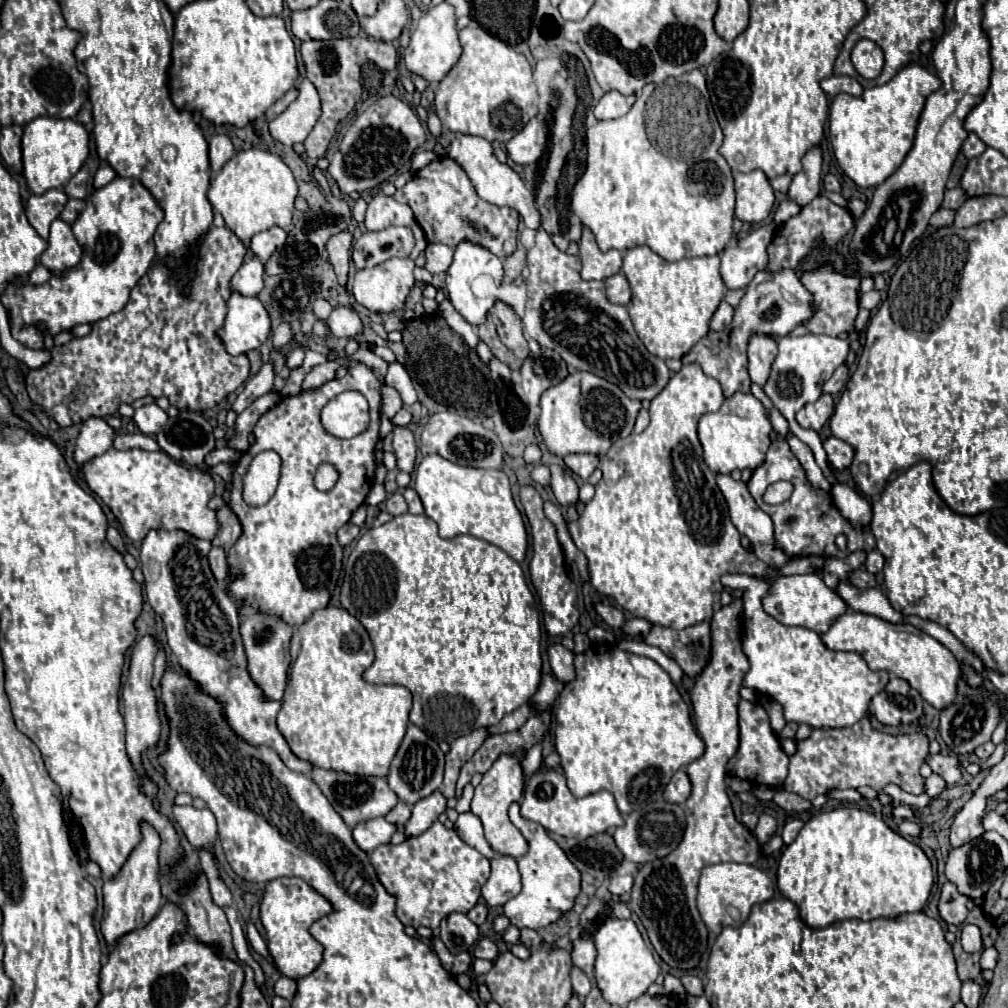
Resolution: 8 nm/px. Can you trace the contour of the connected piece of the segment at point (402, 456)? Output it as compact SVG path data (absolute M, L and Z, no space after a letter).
M394 424L392 434L394 434L392 446L394 446L394 456L396 456L396 462L398 462L398 470L412 472L414 470L414 460L416 460L416 440L414 440L412 430Z

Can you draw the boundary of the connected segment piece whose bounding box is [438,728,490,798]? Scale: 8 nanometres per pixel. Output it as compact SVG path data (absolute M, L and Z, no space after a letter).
M478 728L466 736L456 738L450 744L450 752L446 754L446 770L444 770L444 782L438 788L442 792L444 798L454 798L454 790L456 790L456 780L458 774L462 770L462 766L474 756L474 752L484 744L484 740L488 738L488 728Z

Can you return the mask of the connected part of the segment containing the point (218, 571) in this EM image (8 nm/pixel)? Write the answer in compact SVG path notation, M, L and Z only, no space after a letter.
M212 548L208 554L208 560L210 560L210 568L212 568L216 580L224 582L226 580L226 554L224 554L224 550Z

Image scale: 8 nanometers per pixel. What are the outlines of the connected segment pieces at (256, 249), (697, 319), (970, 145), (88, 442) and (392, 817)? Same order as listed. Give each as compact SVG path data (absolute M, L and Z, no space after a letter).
M272 226L272 228L268 228L268 230L258 232L258 234L252 238L250 248L252 248L252 252L254 252L260 260L266 262L266 260L272 256L272 252L286 242L286 238L288 238L288 232L286 232L284 228Z
M636 246L626 252L622 270L632 288L632 302L628 306L632 324L650 354L662 360L682 358L708 334L710 318L726 292L720 278L720 254L666 262L648 246Z
M968 134L966 142L964 142L964 146L962 146L964 156L966 156L966 158L976 158L976 156L980 156L984 150L986 150L986 144L984 144L976 134Z
M90 416L80 426L80 436L76 438L74 448L74 462L84 464L94 458L94 452L106 452L112 446L114 430L98 416Z
M400 802L388 816L386 816L386 820L390 822L390 824L396 824L396 826L404 826L408 820L410 820L410 806L406 804L406 802Z

